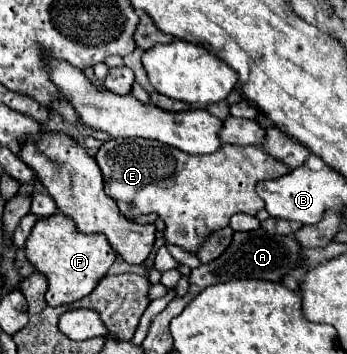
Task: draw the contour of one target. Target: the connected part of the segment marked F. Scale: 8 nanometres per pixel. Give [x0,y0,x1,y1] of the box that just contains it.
[25,213,115,307]

